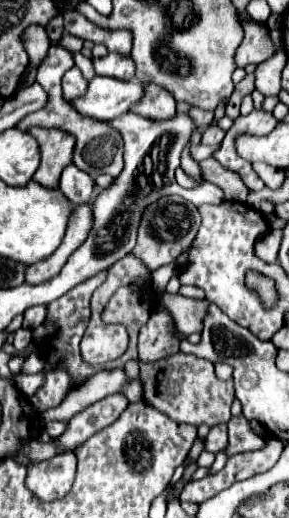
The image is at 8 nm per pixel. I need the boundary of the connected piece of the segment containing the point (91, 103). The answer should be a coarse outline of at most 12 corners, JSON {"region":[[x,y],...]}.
{"region":[[95,75],[71,101],[85,117],[111,121],[141,99],[137,81]]}

